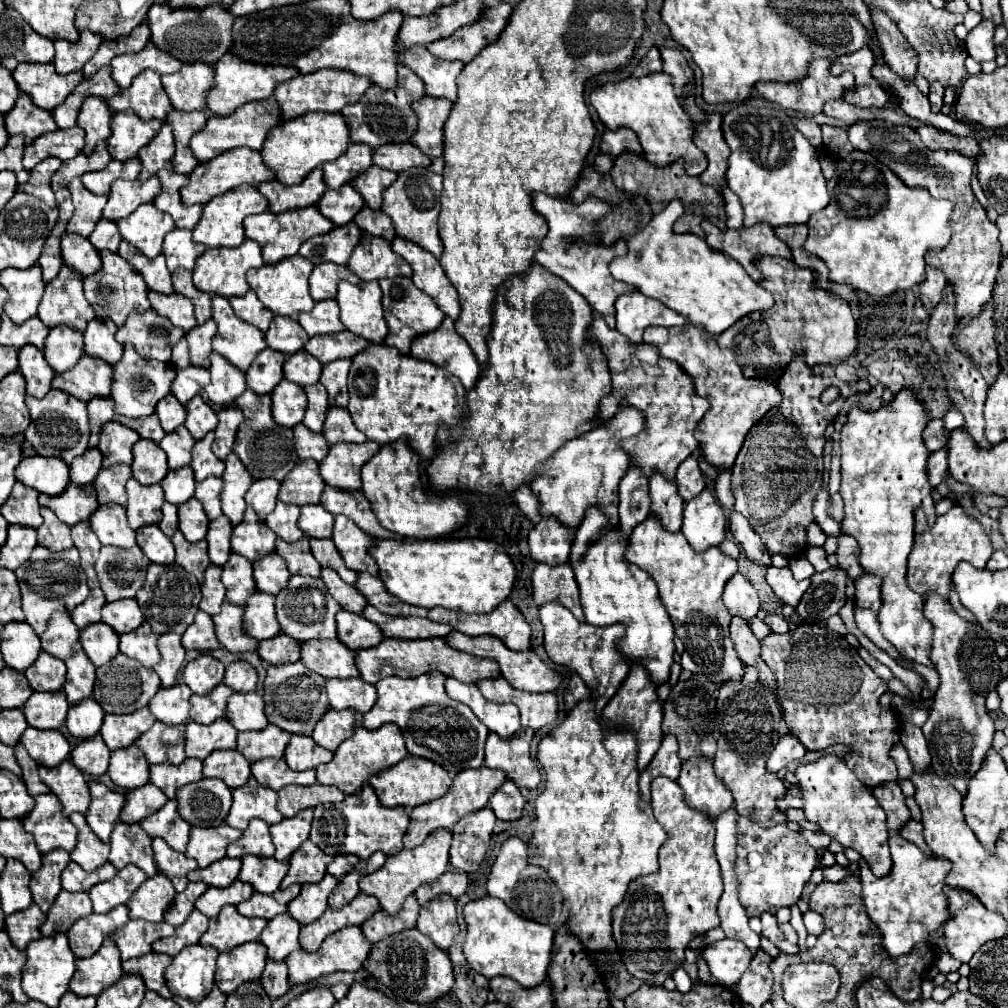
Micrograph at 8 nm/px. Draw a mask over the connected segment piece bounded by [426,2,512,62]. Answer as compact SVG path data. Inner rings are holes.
M500 2L496 8L488 8L484 16L472 26L460 28L448 38L434 40L426 48L434 56L444 60L470 62L484 46L492 44L500 36L500 32L508 24L510 14L512 14L512 6L508 2Z

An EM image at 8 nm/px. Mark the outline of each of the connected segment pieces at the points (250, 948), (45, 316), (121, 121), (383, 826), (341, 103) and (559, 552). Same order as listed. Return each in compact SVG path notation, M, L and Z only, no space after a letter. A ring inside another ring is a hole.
M246 942L236 946L236 950L222 952L218 956L216 986L220 986L224 994L230 994L240 984L260 978L264 964L266 964L266 950L260 942Z
M62 266L60 274L46 284L46 292L38 306L38 318L48 326L70 326L84 332L88 320L96 318L82 288L82 276L70 266Z
M132 110L116 112L112 118L112 136L108 140L110 156L114 160L128 160L136 156L136 152L152 140L160 126L162 124L156 118L144 122Z
M364 784L362 790L358 794L348 794L342 802L334 802L334 804L328 804L324 808L324 804L318 804L314 808L314 822L312 822L312 834L310 834L310 840L320 848L324 850L326 854L330 856L336 856L336 854L356 854L358 858L370 858L376 850L382 850L384 854L396 854L400 852L404 846L402 846L402 838L406 834L406 828L408 828L408 814L402 806L396 806L396 808L386 808L380 804L374 788L370 784Z
M318 70L316 74L300 74L288 82L282 82L274 90L274 96L282 108L282 118L292 120L308 112L340 112L346 104L358 102L370 86L372 80L352 74L350 70Z
M542 518L530 532L528 544L532 558L548 566L568 564L570 556L570 532L554 518Z

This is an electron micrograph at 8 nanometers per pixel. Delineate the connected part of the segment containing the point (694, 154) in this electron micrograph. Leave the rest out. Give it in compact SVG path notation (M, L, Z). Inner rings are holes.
M650 74L644 78L626 78L622 82L608 82L590 94L590 104L596 108L600 120L608 130L628 128L636 132L638 142L646 152L646 160L654 166L670 166L676 160L684 160L684 170L688 176L700 176L706 166L706 154L694 144L694 124L690 116L680 108L674 94L670 76Z

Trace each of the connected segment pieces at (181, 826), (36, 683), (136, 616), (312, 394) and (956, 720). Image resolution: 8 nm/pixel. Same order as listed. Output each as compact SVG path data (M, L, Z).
M168 800L156 814L144 818L140 826L148 832L148 836L164 838L174 850L186 850L190 826L180 818L180 814L176 814L176 800Z
M40 652L36 662L24 670L32 690L36 692L58 692L66 680L66 664L46 652Z
M130 598L130 600L116 600L116 602L104 604L102 622L112 626L118 634L126 634L136 630L144 622L144 618L138 602Z
M320 382L314 386L308 386L304 390L308 396L308 410L306 410L302 424L306 428L310 428L312 432L322 432L326 412L328 412L328 392L324 390L324 386Z
M936 594L928 596L924 616L934 626L930 658L940 674L940 688L934 696L932 714L922 726L922 732L932 754L932 770L966 796L970 778L980 770L988 750L992 748L996 728L984 700L988 690L998 686L1000 658L994 652L994 640L990 634L982 626L960 618L954 608L942 598L936 598Z

